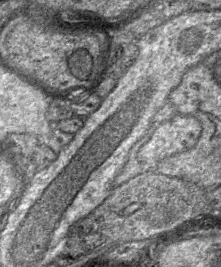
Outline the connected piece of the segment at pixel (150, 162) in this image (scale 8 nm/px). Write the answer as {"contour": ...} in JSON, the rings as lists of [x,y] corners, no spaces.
{"contour":[[[178,113],[172,119],[158,124],[151,138],[138,151],[138,160],[144,167],[144,171],[156,171],[157,164],[166,157],[193,148],[202,131],[201,122],[190,115]]]}

